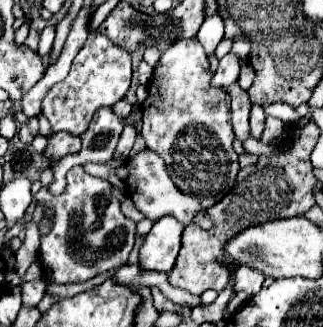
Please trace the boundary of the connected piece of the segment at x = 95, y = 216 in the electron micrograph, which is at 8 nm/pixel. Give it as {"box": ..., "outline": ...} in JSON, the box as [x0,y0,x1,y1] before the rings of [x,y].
{"box":[36,166,136,282],"outline":[[[74,166],[68,172],[68,188],[64,194],[52,196],[46,188],[40,188],[36,200],[44,200],[46,208],[56,210],[50,234],[40,240],[40,262],[46,268],[46,276],[50,282],[86,282],[128,262],[134,246],[136,222],[120,212],[120,200],[112,194],[110,182],[94,178],[86,174],[80,166]]]}

